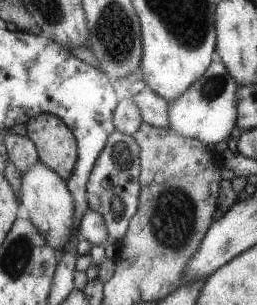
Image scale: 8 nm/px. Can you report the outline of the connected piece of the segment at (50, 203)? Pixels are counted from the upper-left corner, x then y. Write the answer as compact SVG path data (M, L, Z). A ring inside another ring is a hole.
M40 161L32 164L26 172L21 172L18 187L18 201L28 210L28 220L44 234L46 244L58 255L62 246L66 246L72 230L74 230L74 202L66 189L66 183L57 174L42 166Z

